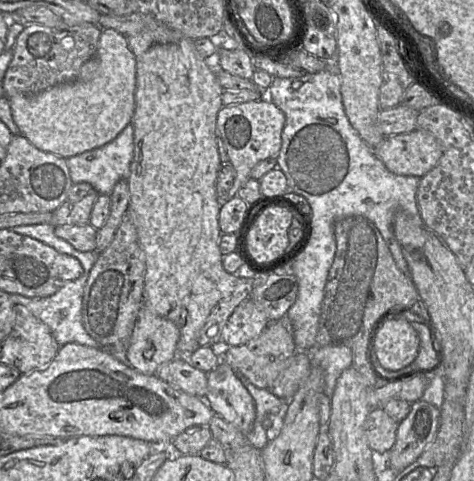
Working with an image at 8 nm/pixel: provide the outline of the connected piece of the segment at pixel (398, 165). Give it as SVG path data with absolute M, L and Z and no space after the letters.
M420 129L386 137L374 152L390 172L418 177L432 170L443 154L437 138Z

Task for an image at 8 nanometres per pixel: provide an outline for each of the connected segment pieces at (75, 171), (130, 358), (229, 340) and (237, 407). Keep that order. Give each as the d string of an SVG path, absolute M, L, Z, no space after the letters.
M128 124L114 140L104 146L65 159L72 183L86 182L98 194L110 195L118 181L128 178L133 151L134 128Z
M142 306L125 351L126 363L144 375L156 374L164 364L176 357L176 345L179 339L179 330L176 325L165 318L153 314Z
M250 299L241 302L223 327L220 344L239 346L256 338L269 324L265 313Z
M224 362L207 373L205 401L214 414L246 435L255 420L253 398L234 371Z

